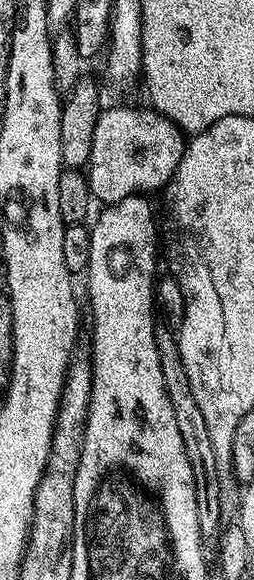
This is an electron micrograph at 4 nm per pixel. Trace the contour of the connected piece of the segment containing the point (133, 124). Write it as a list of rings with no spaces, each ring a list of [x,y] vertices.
[[[106,106],[95,121],[87,178],[90,196],[101,205],[118,203],[128,195],[160,192],[171,181],[175,169],[179,169],[187,142],[186,132],[152,106],[144,106],[138,111],[133,107]]]

